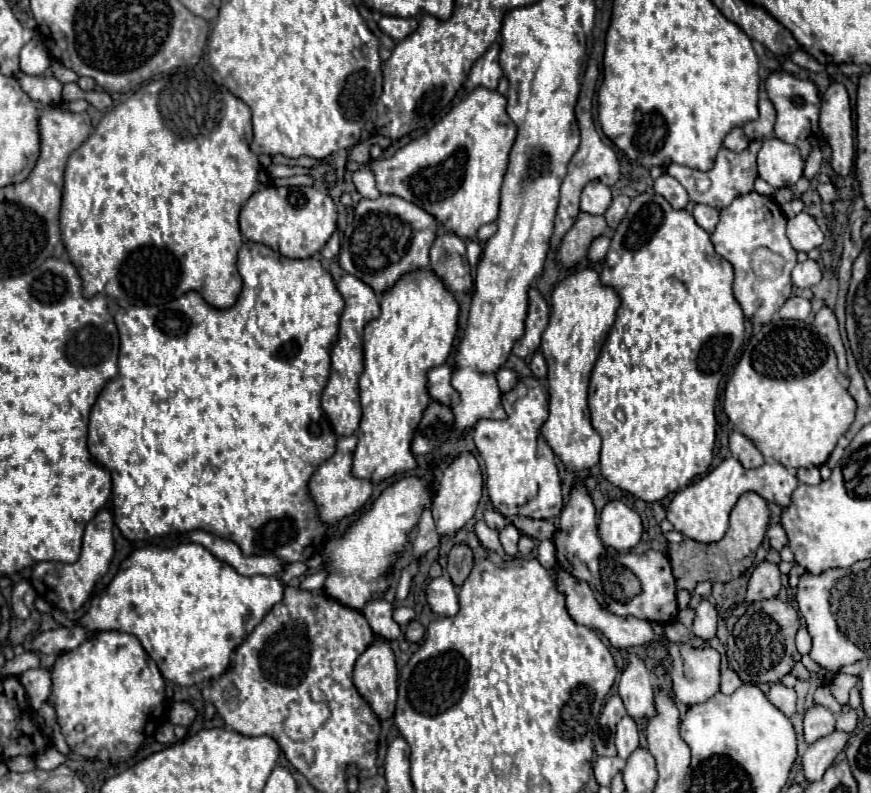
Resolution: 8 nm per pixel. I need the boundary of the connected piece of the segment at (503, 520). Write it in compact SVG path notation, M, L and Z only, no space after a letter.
M488 511L488 513L484 513L484 521L486 521L486 525L488 527L492 527L492 529L504 529L504 527L508 527L510 525L510 521L508 521L508 517L504 517L502 513L498 513L498 511Z

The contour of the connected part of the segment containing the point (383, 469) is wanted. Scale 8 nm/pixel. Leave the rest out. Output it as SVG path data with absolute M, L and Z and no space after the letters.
M418 271L402 277L390 291L382 293L378 299L382 313L376 321L370 321L364 327L364 373L360 375L362 418L356 431L358 445L352 461L352 475L358 479L368 479L372 483L380 483L388 477L418 467L410 445L422 413L430 403L426 375L432 367L446 363L458 331L458 303L432 271Z

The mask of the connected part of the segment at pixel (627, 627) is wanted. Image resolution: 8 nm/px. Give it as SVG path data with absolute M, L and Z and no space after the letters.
M564 569L558 571L558 579L556 581L560 585L560 591L566 595L566 607L568 607L568 613L572 615L572 619L576 623L580 623L580 625L586 625L590 629L602 631L614 647L628 649L628 647L638 647L638 645L644 645L644 643L650 643L650 641L656 639L656 633L652 631L652 627L646 621L640 621L636 617L620 617L620 615L614 615L608 609L604 609L596 601L594 593L592 593L590 585L586 585L586 581L578 581L570 573L566 573Z

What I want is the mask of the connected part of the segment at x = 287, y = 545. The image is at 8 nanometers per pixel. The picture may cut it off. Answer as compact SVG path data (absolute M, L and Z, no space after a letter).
M246 241L242 245L242 249L238 251L238 272L244 279L244 287L236 305L230 309L210 307L196 291L188 291L166 307L118 309L118 313L114 315L120 331L118 375L110 383L106 383L92 407L88 451L112 475L114 523L126 539L140 541L142 533L146 533L148 537L158 537L170 531L184 533L202 529L234 541L246 555L280 555L288 563L306 561L314 553L320 553L326 541L326 527L316 521L316 507L312 507L306 485L318 465L332 457L336 451L336 435L320 409L320 395L328 381L330 349L338 339L338 321L344 309L344 299L338 293L330 273L324 271L316 257L288 259L262 243Z

